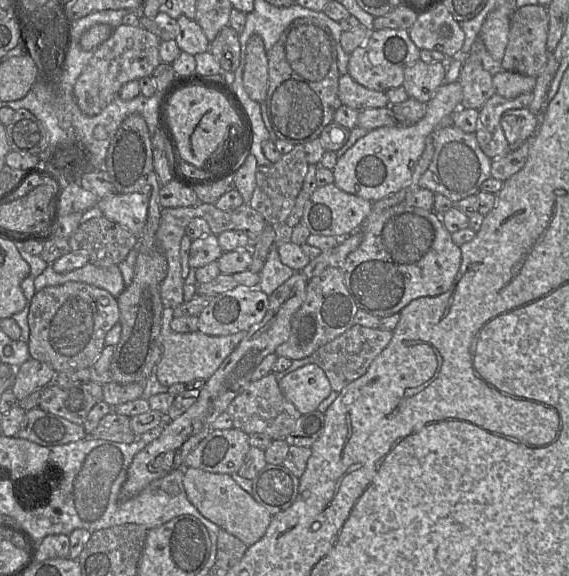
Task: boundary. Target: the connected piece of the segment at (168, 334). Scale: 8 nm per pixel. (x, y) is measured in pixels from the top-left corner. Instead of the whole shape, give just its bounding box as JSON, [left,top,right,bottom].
[155,307,247,387]

